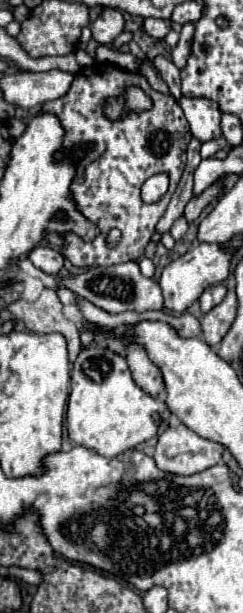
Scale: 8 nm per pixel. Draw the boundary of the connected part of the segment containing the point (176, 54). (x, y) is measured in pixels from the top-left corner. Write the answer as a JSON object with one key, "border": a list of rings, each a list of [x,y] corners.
{"border":[[[185,23],[181,33],[179,33],[179,43],[177,47],[171,51],[171,59],[173,63],[183,69],[183,63],[187,63],[187,55],[191,51],[191,39],[193,39],[193,31],[195,31],[195,23]]]}

